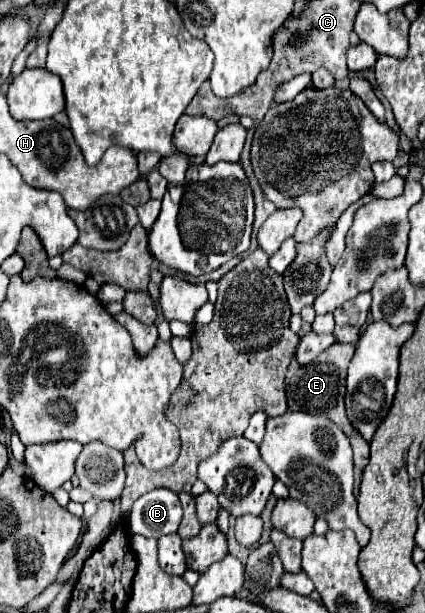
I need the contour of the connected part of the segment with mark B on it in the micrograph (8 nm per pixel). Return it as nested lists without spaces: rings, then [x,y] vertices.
[[[155,488],[143,494],[143,498],[133,504],[129,514],[129,526],[133,534],[161,538],[163,534],[177,532],[181,518],[183,508],[179,502],[179,494],[169,488]]]

